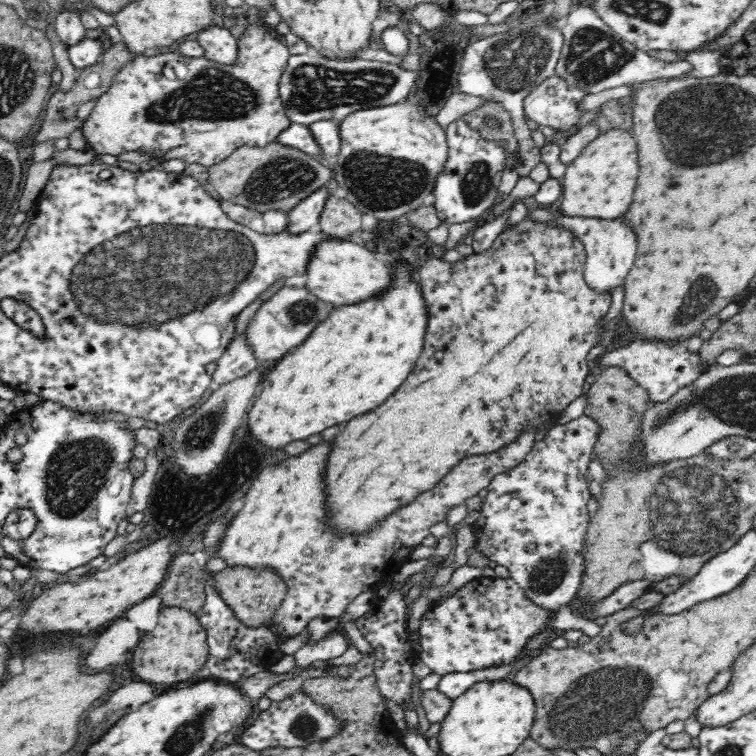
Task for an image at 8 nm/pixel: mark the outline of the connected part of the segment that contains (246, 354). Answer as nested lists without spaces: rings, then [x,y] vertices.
[[[240,334],[235,336],[216,363],[211,379],[221,385],[247,375],[259,366],[260,361],[256,359],[254,351],[249,346],[247,335]]]

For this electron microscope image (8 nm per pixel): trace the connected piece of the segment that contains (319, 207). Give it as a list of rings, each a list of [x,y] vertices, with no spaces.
[[[320,187],[289,212],[289,234],[302,234],[319,223],[328,196],[328,188]]]

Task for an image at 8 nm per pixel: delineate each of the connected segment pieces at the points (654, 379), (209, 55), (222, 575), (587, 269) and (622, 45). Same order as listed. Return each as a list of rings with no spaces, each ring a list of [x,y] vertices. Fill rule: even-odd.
[[[634,340],[630,346],[609,348],[605,354],[597,358],[598,368],[619,366],[628,376],[635,380],[642,388],[649,392],[652,402],[664,402],[674,396],[675,392],[687,387],[696,380],[706,367],[699,361],[699,352],[690,353],[687,343],[662,343],[659,341],[649,342]]]
[[[210,26],[198,33],[196,41],[200,43],[202,56],[221,65],[236,62],[239,42],[228,29],[223,26]]]
[[[224,568],[213,576],[215,589],[234,613],[234,616],[250,628],[264,627],[272,620],[277,608],[285,599],[288,587],[281,576],[271,568]]]
[[[562,217],[556,222],[548,222],[554,228],[564,228],[573,233],[581,241],[587,252],[584,266],[584,281],[600,294],[611,294],[616,286],[623,284],[627,278],[634,256],[636,256],[636,234],[630,225],[624,223],[624,217],[613,220],[592,218]]]
[[[579,2],[578,8],[563,18],[560,27],[564,42],[555,74],[566,79],[570,85],[584,89],[586,94],[596,94],[617,86],[632,86],[634,83],[657,78],[678,78],[693,69],[686,59],[665,62],[638,50],[633,44],[620,38],[585,2]]]

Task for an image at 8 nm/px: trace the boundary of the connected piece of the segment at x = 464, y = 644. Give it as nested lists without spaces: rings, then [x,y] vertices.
[[[479,577],[459,587],[456,593],[444,601],[424,610],[419,626],[420,665],[428,667],[432,673],[444,676],[451,672],[470,672],[481,668],[511,663],[526,646],[526,643],[538,633],[555,629],[579,630],[590,638],[598,635],[601,626],[594,620],[576,616],[571,604],[559,607],[556,612],[548,612],[536,606],[512,578]]]

